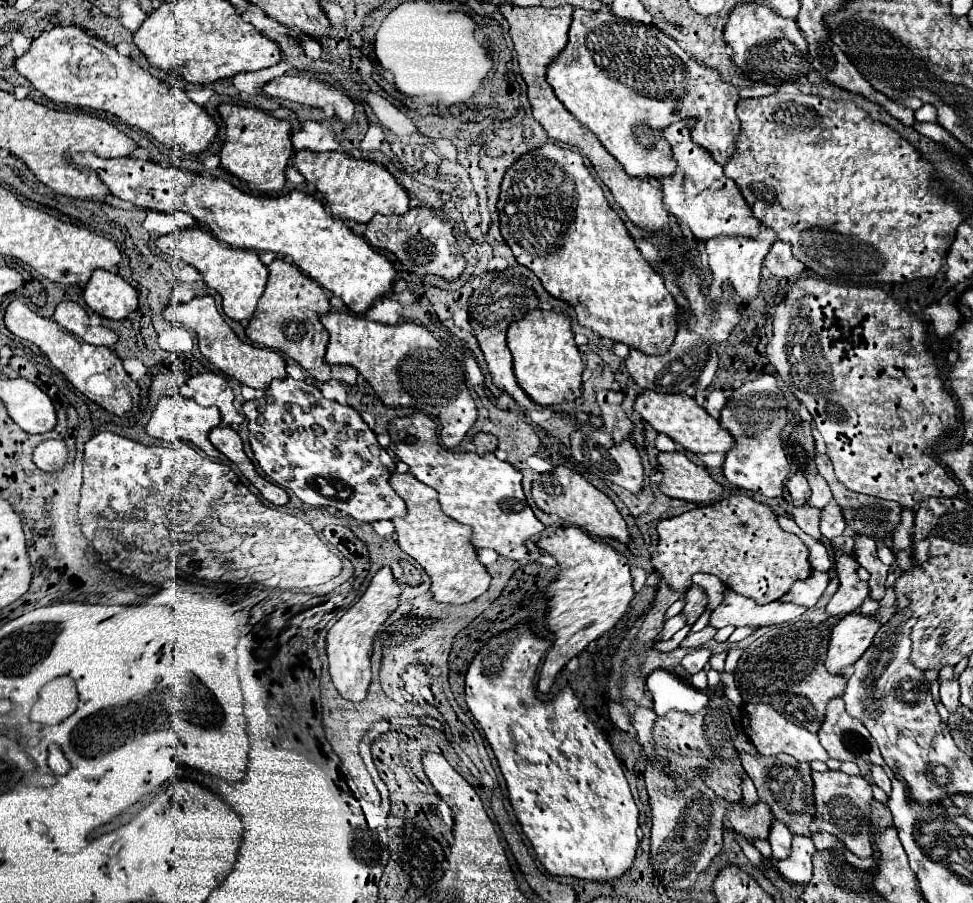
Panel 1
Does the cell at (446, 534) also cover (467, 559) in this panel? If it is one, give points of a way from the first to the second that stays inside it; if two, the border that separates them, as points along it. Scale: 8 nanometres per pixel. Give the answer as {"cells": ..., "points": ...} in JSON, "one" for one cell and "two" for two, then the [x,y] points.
{"cells":"one","points":[[454,548]]}

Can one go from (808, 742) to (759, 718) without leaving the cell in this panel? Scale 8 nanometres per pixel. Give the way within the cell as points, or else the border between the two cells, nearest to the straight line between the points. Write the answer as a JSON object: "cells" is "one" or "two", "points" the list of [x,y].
{"cells":"one","points":[[782,733]]}

